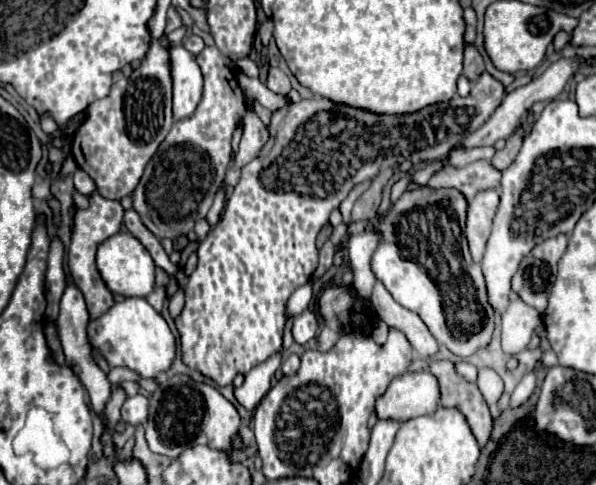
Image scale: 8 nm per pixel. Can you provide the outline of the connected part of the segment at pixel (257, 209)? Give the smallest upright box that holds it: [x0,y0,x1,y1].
[126,72,506,386]

